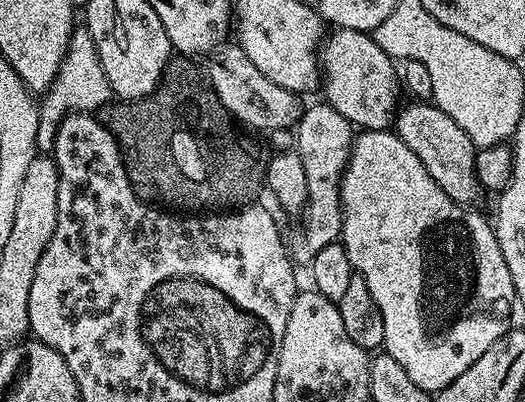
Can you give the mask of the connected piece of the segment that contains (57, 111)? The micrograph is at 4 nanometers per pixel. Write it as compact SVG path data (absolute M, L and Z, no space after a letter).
M87 29L73 30L71 37L68 38L68 48L62 65L51 87L43 92L42 102L39 104L37 148L44 153L51 152L52 145L56 142L56 131L67 115L99 112L100 108L112 98L112 86L110 81L106 81L106 73L102 69L102 61L98 57L90 33Z

